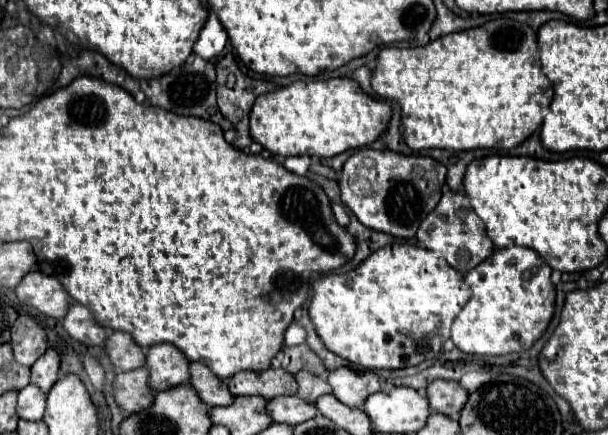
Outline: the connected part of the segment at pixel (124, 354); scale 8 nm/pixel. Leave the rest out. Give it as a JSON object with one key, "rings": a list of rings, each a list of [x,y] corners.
{"rings":[[[112,332],[106,338],[104,350],[112,362],[112,366],[116,370],[136,370],[140,366],[144,366],[146,362],[146,354],[140,346],[136,346],[136,342],[132,342],[130,334],[126,332]]]}

